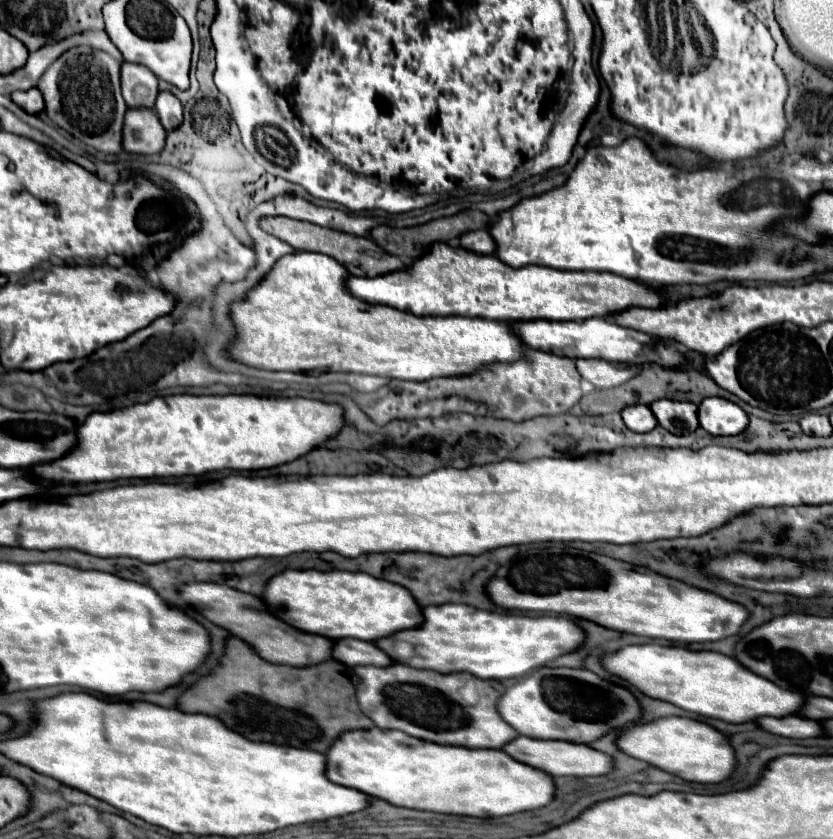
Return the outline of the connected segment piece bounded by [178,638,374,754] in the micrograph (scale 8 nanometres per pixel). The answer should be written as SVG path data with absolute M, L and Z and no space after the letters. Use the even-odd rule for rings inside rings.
M228 638L222 664L196 686L188 688L180 696L178 708L192 714L216 716L248 740L308 748L326 754L344 732L374 728L372 720L368 720L356 704L354 686L354 670L336 660L310 668L278 666L262 660L244 640Z

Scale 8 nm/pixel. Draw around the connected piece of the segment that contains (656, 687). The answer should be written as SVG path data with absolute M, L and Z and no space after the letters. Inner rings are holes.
M658 644L644 646L626 646L614 654L602 658L602 664L608 672L632 682L640 692L650 698L666 700L682 710L700 714L704 718L718 718L732 724L756 722L764 718L764 712L780 712L772 718L784 718L798 714L806 702L806 694L788 692L778 688L770 680L756 676L742 668L742 664L724 654L716 654L710 650L692 652L686 648L662 648ZM718 708L732 708L728 712L716 712Z

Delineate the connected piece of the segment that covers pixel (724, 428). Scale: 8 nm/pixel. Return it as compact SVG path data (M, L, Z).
M726 398L702 400L698 406L698 420L712 436L734 436L748 426L746 412Z

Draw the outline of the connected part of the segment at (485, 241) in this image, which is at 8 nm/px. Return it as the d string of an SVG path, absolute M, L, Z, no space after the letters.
M474 230L474 232L464 232L460 236L462 248L468 248L476 254L492 254L494 252L494 240L486 230Z

